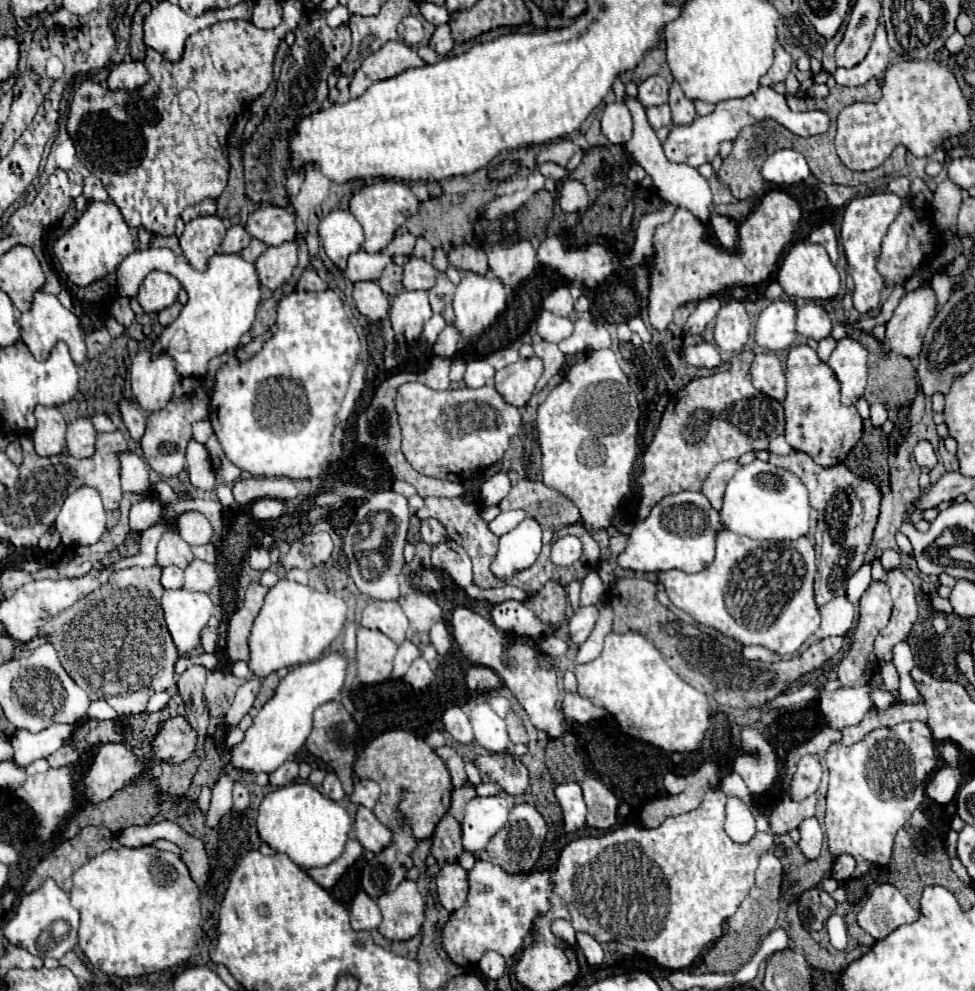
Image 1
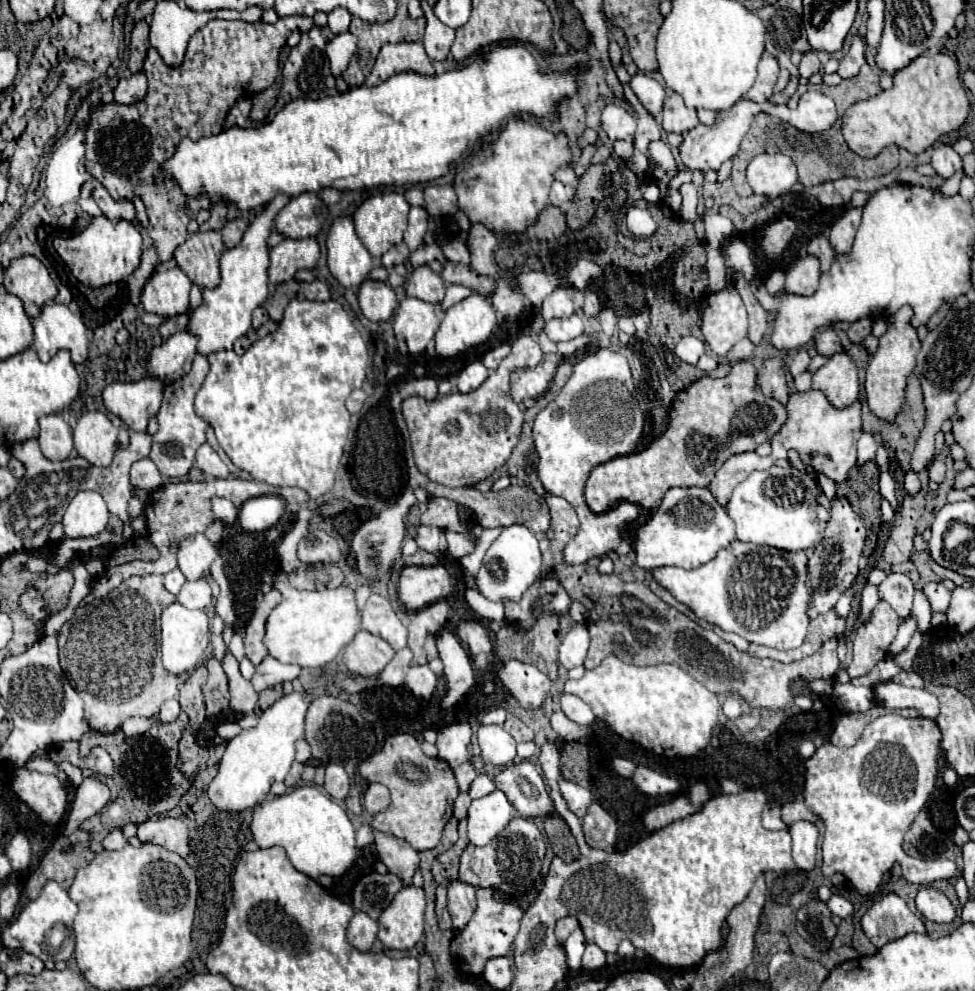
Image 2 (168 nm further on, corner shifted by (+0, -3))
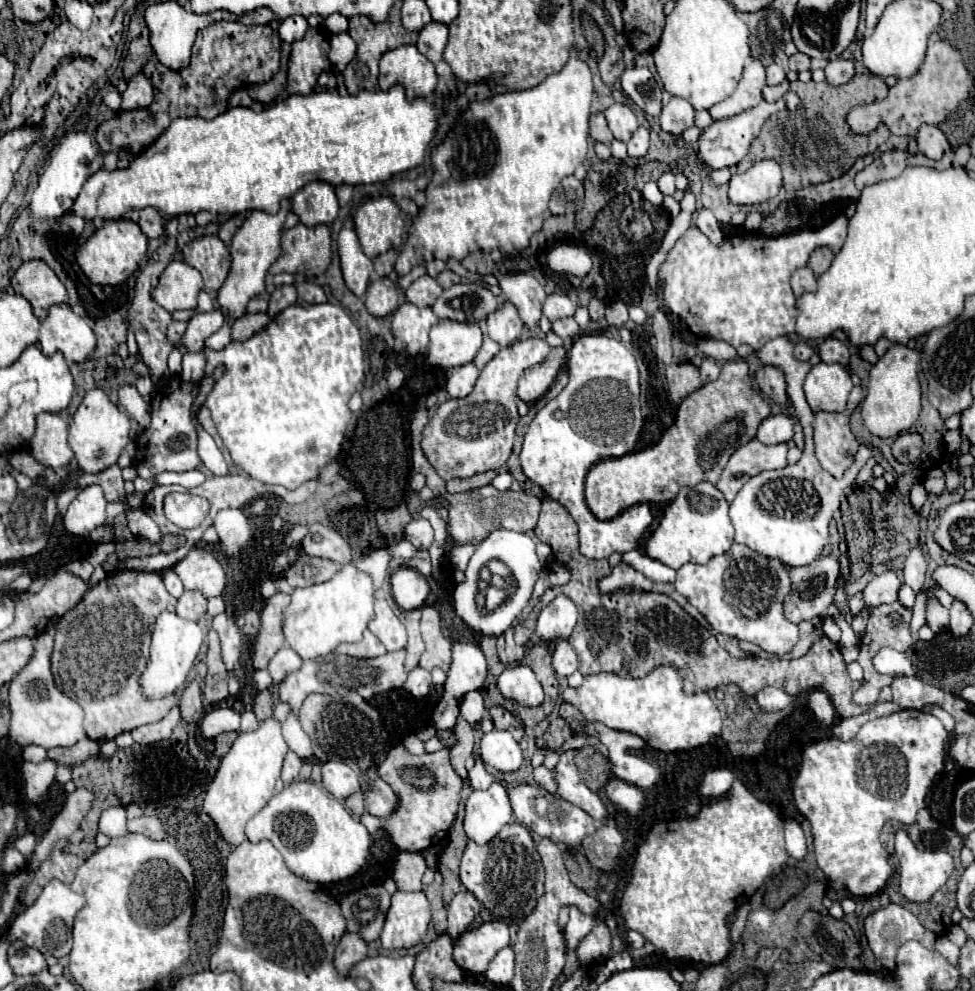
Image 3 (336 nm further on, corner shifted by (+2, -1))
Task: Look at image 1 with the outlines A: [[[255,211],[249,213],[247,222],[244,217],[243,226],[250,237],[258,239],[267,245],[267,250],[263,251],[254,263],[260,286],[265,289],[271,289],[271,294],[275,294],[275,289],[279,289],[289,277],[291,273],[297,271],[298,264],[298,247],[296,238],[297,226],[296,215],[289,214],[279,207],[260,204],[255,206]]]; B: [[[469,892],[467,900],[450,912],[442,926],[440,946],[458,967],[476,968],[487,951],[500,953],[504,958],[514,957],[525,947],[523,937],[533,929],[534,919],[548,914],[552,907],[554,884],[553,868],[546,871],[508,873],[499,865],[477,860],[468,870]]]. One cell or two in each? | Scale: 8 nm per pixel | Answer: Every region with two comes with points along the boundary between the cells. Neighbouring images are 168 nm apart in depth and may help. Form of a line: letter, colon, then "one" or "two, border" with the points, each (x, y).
A: two, border (295, 241), (285, 241), (276, 246), (267, 247)
B: one

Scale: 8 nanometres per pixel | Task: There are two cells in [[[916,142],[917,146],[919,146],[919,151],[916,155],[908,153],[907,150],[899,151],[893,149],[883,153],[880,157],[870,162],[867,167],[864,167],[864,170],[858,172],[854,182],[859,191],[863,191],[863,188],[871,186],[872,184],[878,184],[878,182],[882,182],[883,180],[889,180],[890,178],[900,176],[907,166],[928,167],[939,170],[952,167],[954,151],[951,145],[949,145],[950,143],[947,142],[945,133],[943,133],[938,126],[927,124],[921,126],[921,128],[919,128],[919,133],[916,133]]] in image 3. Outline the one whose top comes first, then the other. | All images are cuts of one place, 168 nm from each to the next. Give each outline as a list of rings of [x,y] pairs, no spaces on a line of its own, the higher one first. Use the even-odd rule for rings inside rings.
[[[935,125],[921,126],[919,133],[916,133],[916,142],[919,146],[918,153],[933,161],[940,161],[946,152],[953,150],[945,133]]]
[[[893,149],[883,153],[880,157],[870,162],[867,167],[864,167],[864,170],[858,172],[854,182],[859,191],[863,191],[863,188],[867,186],[900,176],[907,166],[943,170],[952,167],[952,159],[954,159],[953,150],[946,152],[940,161],[933,161],[920,153],[912,155],[907,150],[899,151]]]

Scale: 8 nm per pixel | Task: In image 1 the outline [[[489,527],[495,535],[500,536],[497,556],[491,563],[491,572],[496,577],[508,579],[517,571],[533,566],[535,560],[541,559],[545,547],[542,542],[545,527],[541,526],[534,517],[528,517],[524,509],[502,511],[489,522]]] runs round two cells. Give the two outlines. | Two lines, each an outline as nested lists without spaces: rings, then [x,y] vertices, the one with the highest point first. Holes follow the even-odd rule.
[[[524,509],[502,511],[495,519],[489,522],[489,527],[495,535],[505,535],[527,517],[527,511]]]
[[[527,517],[509,533],[500,535],[497,556],[491,563],[491,572],[496,577],[508,579],[510,576],[533,566],[543,555],[542,536],[545,527],[534,517]]]

